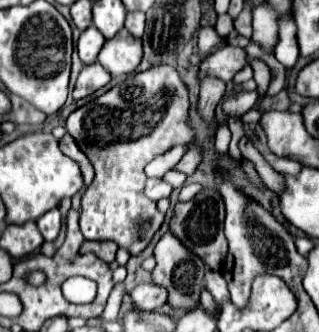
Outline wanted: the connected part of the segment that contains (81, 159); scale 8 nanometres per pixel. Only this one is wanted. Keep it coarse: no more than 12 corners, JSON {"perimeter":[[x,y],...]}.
{"perimeter":[[70,134],[60,140],[60,150],[80,164],[84,184],[94,178],[88,156]]}

